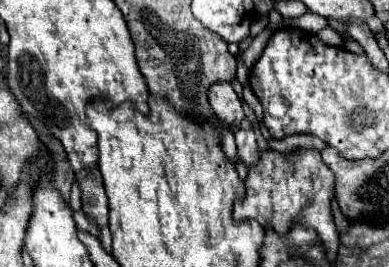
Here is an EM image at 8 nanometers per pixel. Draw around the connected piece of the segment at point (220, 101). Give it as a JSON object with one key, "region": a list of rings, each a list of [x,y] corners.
{"region":[[[229,83],[211,85],[211,89],[209,89],[209,103],[211,103],[215,115],[223,123],[227,123],[229,127],[239,125],[239,121],[245,119],[243,105],[241,105],[237,93],[233,91],[233,87]]]}

